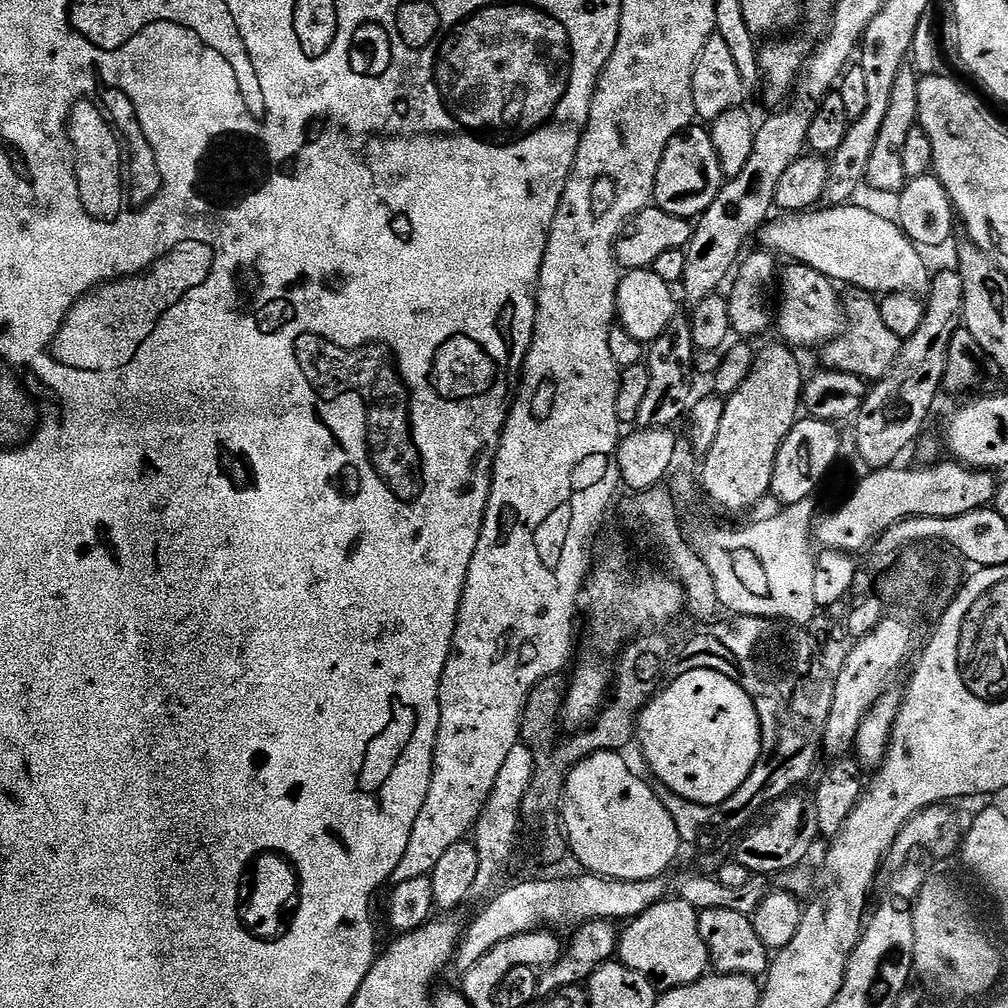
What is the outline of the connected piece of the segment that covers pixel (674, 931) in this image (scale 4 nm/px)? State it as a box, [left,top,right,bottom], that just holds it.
[618,898,710,989]

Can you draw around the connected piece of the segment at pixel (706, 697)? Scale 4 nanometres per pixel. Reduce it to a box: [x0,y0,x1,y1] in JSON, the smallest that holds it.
[635,670,759,806]

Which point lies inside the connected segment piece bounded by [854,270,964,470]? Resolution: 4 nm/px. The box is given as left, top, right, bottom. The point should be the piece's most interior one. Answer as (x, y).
(896, 407)

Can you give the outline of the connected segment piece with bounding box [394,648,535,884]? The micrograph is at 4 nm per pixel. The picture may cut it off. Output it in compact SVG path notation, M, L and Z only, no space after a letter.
M453 648L450 650L440 679L440 725L436 735L430 790L426 794L426 802L422 802L418 822L414 822L414 830L410 830L406 854L402 854L402 862L398 862L396 867L395 883L410 882L410 878L431 877L442 854L446 854L450 846L465 839L473 831L497 781L498 770L505 763L506 754L520 740L520 715L524 712L524 703L534 685L534 682L530 682L530 686L514 686L498 668L494 668L494 662L472 662L472 658L458 654Z

